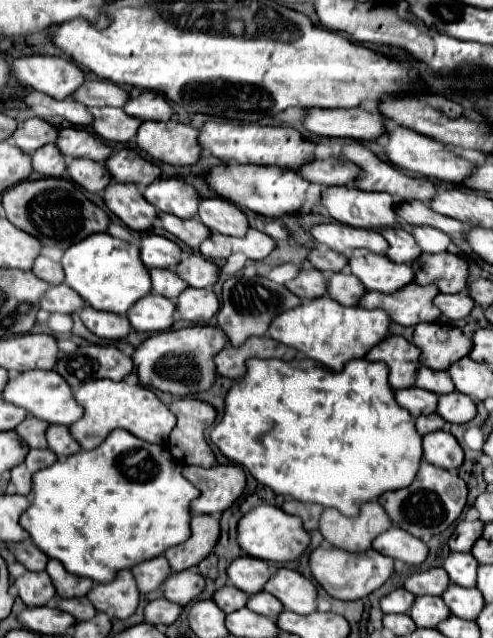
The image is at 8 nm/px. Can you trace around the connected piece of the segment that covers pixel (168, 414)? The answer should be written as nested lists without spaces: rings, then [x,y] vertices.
[[[93,380],[75,390],[75,398],[79,404],[83,404],[85,416],[71,426],[71,434],[81,444],[83,450],[97,448],[115,428],[123,428],[133,436],[151,444],[165,444],[171,430],[177,424],[175,414],[155,396],[153,390],[141,384],[131,386],[127,382]]]

